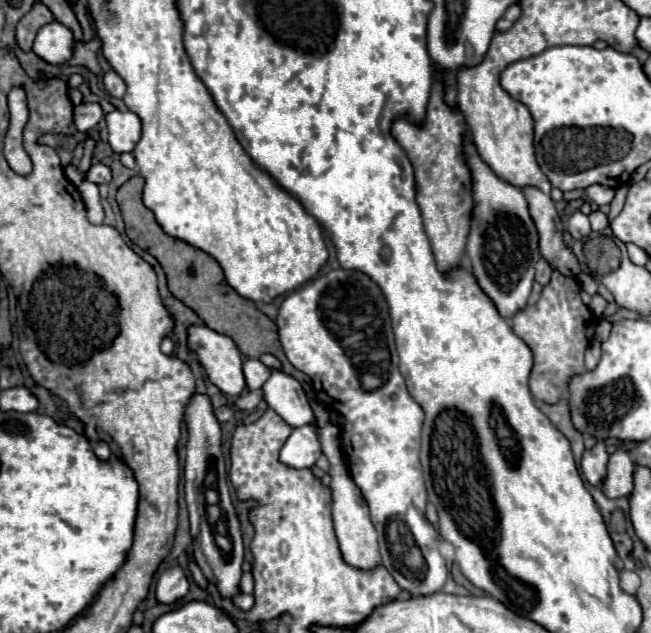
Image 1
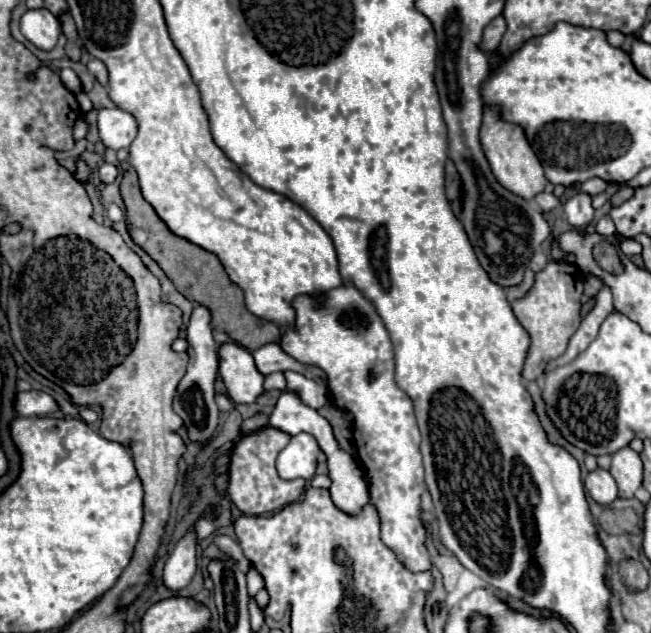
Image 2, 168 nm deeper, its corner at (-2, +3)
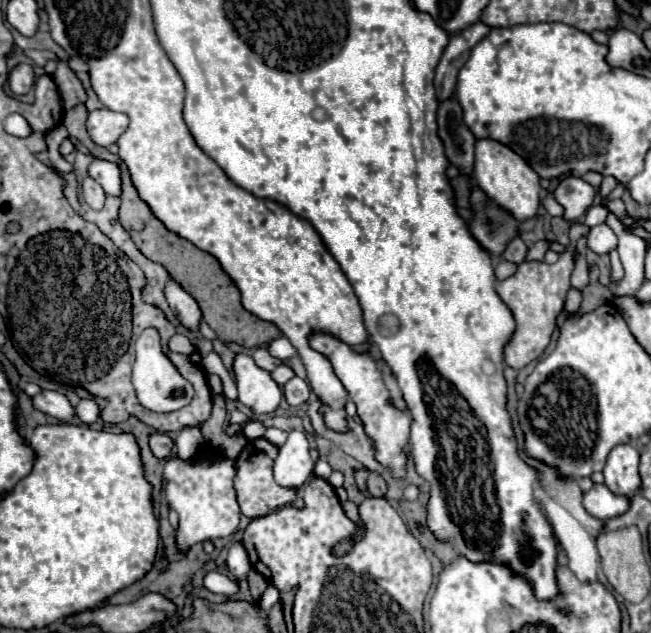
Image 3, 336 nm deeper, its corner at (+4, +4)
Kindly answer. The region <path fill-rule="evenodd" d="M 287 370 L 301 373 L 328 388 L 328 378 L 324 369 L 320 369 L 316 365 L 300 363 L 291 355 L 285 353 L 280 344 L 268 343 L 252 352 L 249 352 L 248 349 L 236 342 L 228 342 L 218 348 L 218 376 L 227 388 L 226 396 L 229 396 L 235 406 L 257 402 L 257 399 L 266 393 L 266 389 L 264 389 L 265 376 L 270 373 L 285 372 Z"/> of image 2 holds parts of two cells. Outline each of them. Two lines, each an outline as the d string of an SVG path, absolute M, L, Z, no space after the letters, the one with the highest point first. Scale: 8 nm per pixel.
M236 342L218 348L218 376L235 406L257 402L266 393L265 376L255 366L252 352Z
M268 343L260 347L260 349L252 351L252 355L255 366L259 370L259 373L262 373L264 376L270 373L293 370L294 372L305 375L305 377L314 379L318 384L328 388L328 378L324 369L320 369L316 365L300 363L300 361L291 357L291 355L285 353L281 349L280 344Z

